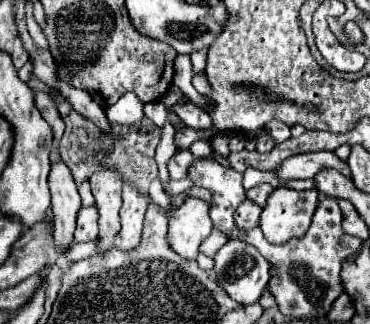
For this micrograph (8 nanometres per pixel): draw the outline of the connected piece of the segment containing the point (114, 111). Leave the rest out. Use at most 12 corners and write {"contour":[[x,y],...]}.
{"contour":[[134,93],[106,107],[112,123],[132,125],[142,119],[144,103]]}

